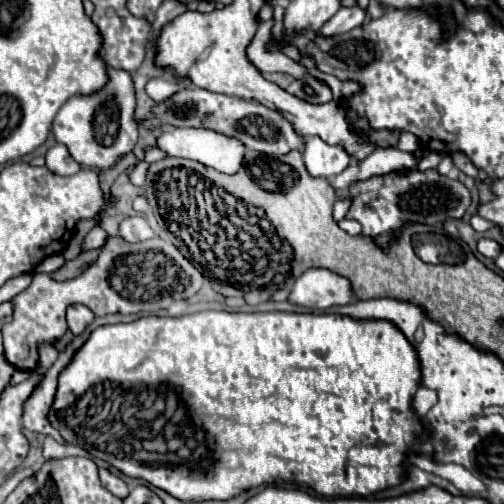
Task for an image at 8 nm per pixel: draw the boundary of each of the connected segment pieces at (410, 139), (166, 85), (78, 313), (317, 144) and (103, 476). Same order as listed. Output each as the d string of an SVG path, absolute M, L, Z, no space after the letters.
M402 133L400 135L400 143L398 143L398 149L400 151L418 151L420 149L420 141L416 139L416 135L412 133Z
M152 79L146 85L146 93L154 99L154 101L164 101L168 99L168 95L176 95L176 91L180 91L180 85L176 83L176 79Z
M76 303L76 305L70 305L70 307L66 309L66 319L68 319L70 331L72 331L74 335L80 335L80 333L84 331L84 327L86 327L88 323L92 323L94 313L92 313L88 307Z
M320 137L308 139L302 155L310 175L338 175L350 165L350 155L342 147L328 145Z
M100 469L100 481L102 481L102 485L112 493L112 495L116 495L116 497L120 497L120 499L124 499L124 495L128 495L128 485L122 481L122 479L118 479L116 475L112 475L110 471L106 471L106 469Z

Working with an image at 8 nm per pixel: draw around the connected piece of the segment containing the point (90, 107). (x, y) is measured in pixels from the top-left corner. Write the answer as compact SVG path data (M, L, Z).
M108 67L108 83L102 91L88 97L72 97L56 115L52 133L58 143L64 143L82 167L104 169L112 167L120 157L128 155L136 147L138 127L134 121L134 85L128 71Z

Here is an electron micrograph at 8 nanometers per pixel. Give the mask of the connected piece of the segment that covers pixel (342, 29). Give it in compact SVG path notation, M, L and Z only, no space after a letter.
M340 7L340 11L328 21L324 23L324 27L320 29L320 35L342 35L348 33L356 27L362 25L366 17L366 11L362 11L360 7Z

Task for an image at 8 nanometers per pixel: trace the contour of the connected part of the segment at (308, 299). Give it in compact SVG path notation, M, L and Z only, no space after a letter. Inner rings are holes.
M314 267L296 279L288 299L308 309L328 309L334 305L352 303L354 291L342 275L336 275L324 267Z

